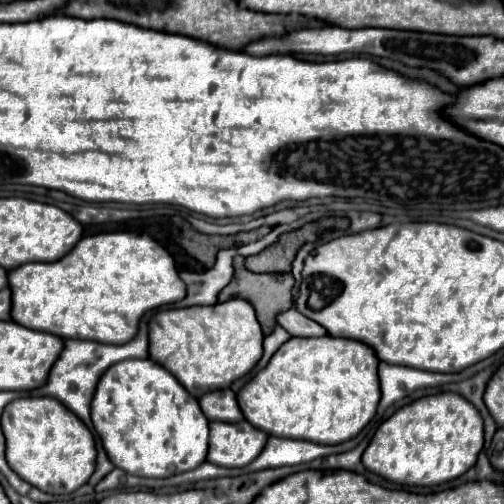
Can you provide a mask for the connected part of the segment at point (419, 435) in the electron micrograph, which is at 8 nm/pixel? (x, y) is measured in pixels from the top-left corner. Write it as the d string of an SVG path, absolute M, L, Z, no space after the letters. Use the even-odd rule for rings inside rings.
M444 392L420 398L392 414L362 454L366 470L402 486L438 486L466 474L484 444L478 410L460 394Z

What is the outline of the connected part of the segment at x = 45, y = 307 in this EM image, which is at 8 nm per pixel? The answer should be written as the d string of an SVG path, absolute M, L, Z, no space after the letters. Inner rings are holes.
M102 232L84 236L62 260L18 266L8 274L8 282L12 290L14 322L32 330L50 332L60 338L82 338L110 344L122 344L134 338L138 332L138 322L146 312L186 298L186 284L180 280L174 258L168 254L168 250L154 238L134 232Z

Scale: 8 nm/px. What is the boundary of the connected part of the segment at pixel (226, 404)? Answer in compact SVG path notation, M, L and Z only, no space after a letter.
M230 388L204 394L198 402L208 420L220 420L220 422L242 422L244 420L242 410L236 402L236 394Z

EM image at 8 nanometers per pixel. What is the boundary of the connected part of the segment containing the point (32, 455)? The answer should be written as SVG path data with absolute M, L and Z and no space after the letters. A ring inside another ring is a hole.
M18 398L2 414L6 460L20 478L48 494L72 494L96 470L96 440L86 424L56 398Z

